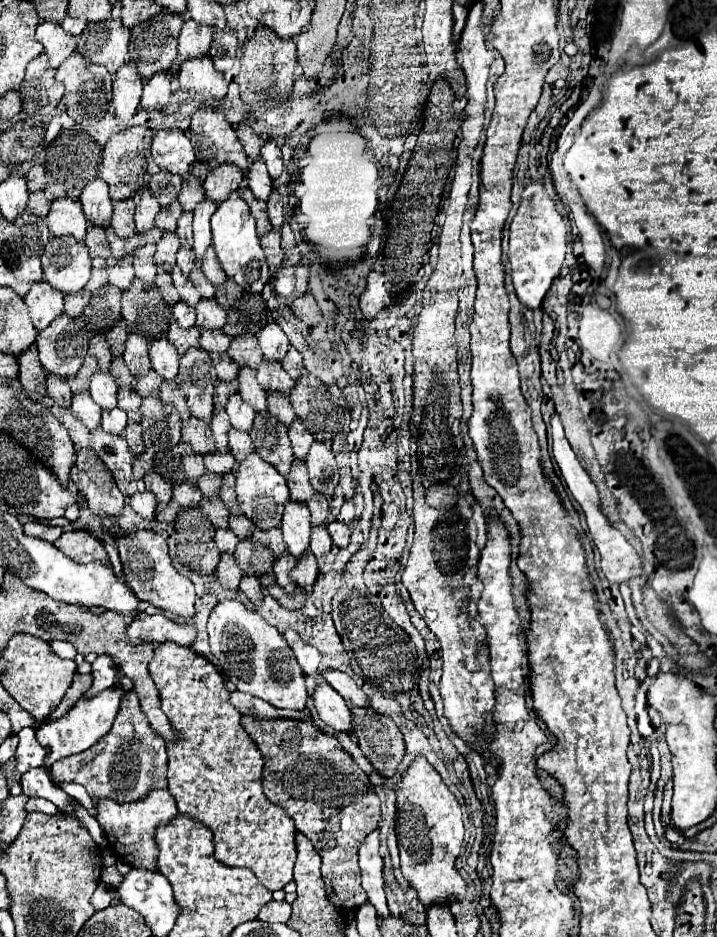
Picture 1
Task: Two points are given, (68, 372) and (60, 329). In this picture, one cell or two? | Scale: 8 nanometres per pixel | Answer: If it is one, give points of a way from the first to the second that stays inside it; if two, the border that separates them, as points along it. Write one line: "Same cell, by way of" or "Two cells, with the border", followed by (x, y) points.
Same cell, by way of (59, 371), (49, 342)

